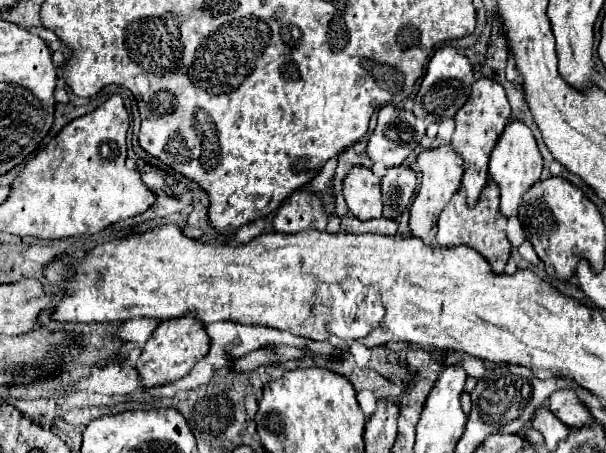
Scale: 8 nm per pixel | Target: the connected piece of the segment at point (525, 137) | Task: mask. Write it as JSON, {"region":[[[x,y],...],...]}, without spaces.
{"region":[[[518,120],[508,122],[500,140],[496,142],[496,148],[492,150],[490,166],[488,166],[488,178],[500,188],[500,214],[502,216],[506,218],[518,216],[522,196],[526,190],[532,188],[534,182],[540,180],[540,172],[542,172],[542,156],[538,152],[538,146],[530,128]]]}

